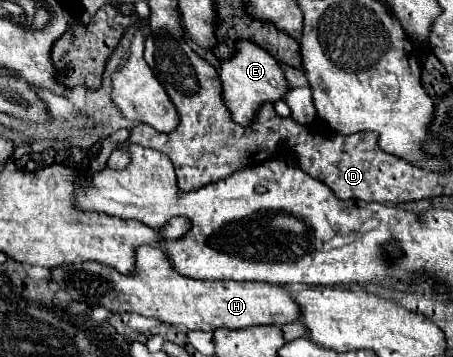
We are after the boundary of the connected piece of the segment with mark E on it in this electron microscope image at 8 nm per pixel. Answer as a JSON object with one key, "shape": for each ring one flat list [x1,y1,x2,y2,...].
{"shape":[[238,40,234,56,228,60,220,60,218,76,220,76,220,84,222,84,224,104,228,106,232,120,242,126,250,124,256,110,264,102,276,102,280,98,284,98,284,94,288,92,288,84,286,84,280,64,264,48,260,48,258,44,254,44,250,40]]}

